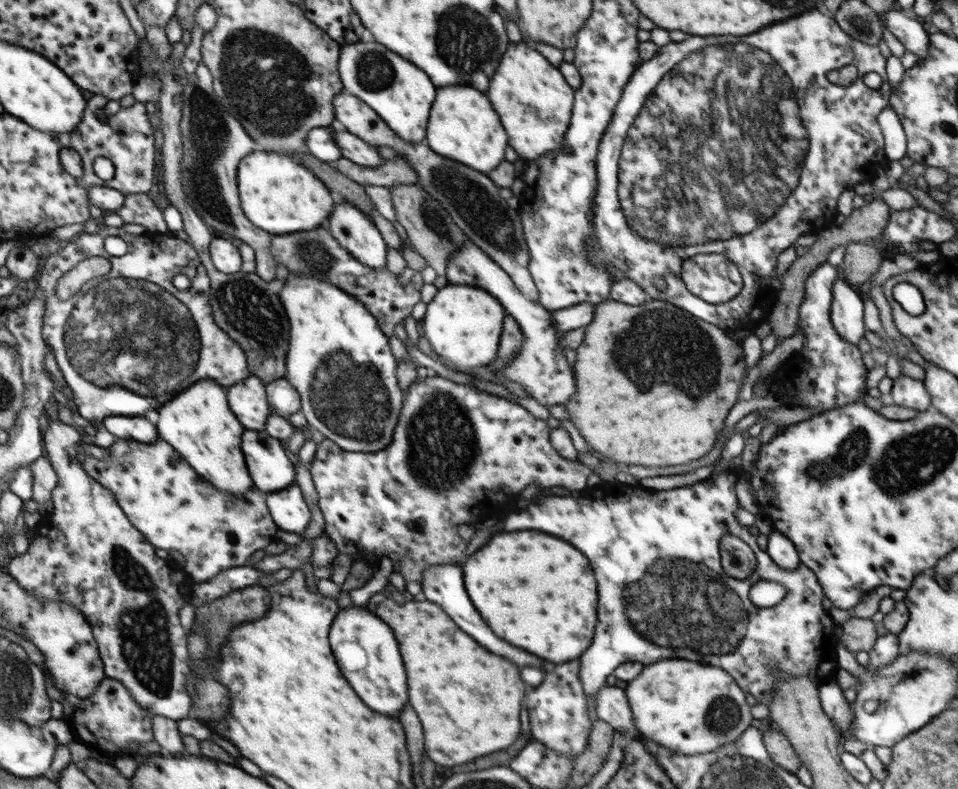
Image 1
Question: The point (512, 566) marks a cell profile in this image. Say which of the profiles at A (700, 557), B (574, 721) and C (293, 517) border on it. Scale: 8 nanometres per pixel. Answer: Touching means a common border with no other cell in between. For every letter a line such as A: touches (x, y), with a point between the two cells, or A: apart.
A: touches (585, 557)
B: touches (566, 661)
C: apart

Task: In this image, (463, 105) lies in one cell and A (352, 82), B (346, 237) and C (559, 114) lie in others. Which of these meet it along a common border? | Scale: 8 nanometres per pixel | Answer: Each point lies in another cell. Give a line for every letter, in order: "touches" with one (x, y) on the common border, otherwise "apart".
A: touches (429, 112)
B: apart
C: touches (498, 117)

